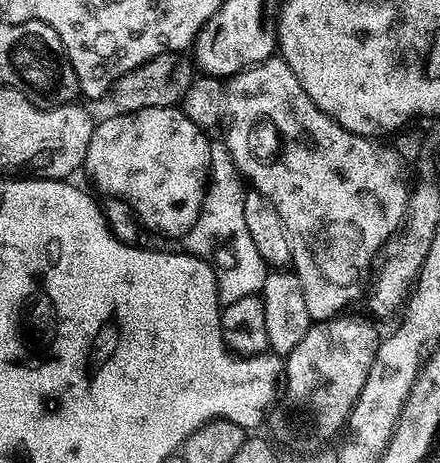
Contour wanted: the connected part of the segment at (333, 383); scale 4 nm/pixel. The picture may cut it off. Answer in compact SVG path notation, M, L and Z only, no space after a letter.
M338 316L313 323L303 340L285 357L284 385L294 386L298 394L306 394L306 398L318 406L326 434L336 438L347 425L351 408L367 382L379 341L380 333L372 325Z

